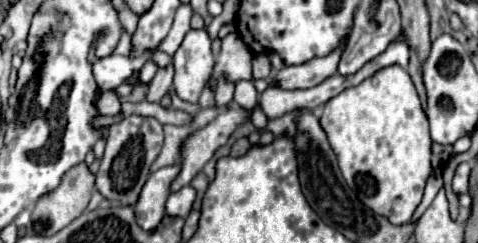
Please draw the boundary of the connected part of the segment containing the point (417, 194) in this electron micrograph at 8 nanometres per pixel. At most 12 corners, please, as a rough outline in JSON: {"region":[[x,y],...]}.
{"region":[[381,68],[319,120],[357,198],[407,224],[431,174],[409,72]]}

